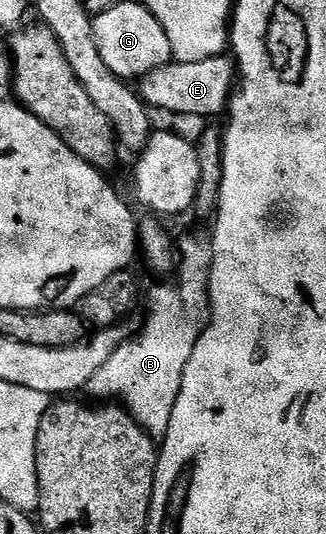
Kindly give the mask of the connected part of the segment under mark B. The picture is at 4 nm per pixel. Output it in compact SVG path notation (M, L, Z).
M186 235L176 243L176 274L174 283L162 281L159 287L150 291L150 316L142 323L138 335L130 340L119 342L116 353L108 357L108 362L92 376L92 381L84 388L94 401L117 401L125 407L127 415L135 419L150 438L161 441L168 433L168 421L172 421L172 409L176 409L176 397L180 397L180 385L184 381L184 369L196 341L210 324L210 266L214 252L211 244L202 235Z

